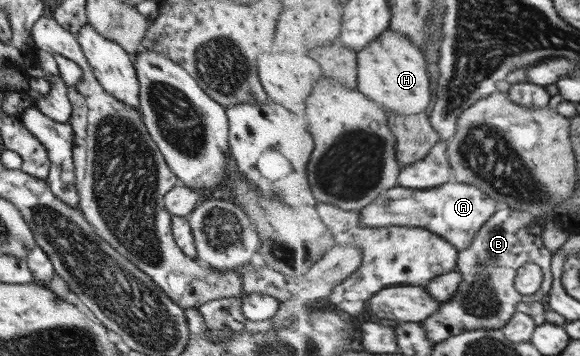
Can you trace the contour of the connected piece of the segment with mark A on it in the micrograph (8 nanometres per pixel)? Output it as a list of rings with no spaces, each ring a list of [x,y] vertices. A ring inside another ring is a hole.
[[[454,181],[432,189],[393,187],[375,199],[375,203],[369,204],[358,213],[361,216],[361,224],[371,228],[407,225],[429,228],[431,232],[457,246],[459,252],[463,252],[499,208],[499,202],[480,188]]]

